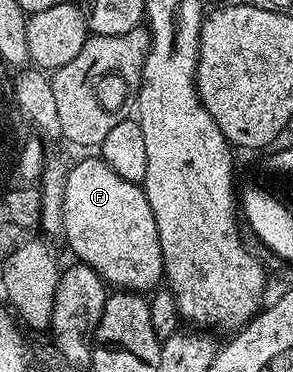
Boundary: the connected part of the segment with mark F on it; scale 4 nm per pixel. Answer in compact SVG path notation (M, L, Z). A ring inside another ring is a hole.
M101 158L79 160L67 169L63 236L68 246L75 251L74 259L97 270L103 283L108 286L125 292L147 294L164 283L161 242L157 234L155 215L149 206L147 196L140 185L121 178L121 174L113 174L113 170L109 170L109 166Z

